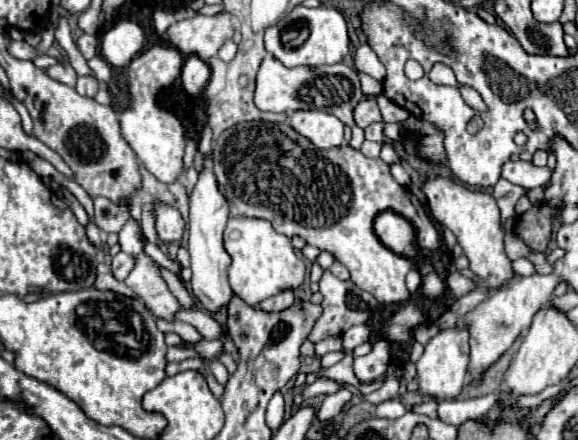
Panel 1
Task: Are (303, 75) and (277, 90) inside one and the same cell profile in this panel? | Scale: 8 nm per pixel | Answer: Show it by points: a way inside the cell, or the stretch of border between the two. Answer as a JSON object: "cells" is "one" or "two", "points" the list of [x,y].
{"cells":"one","points":[[289,86]]}

